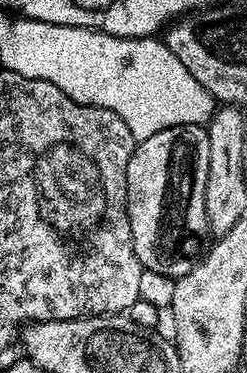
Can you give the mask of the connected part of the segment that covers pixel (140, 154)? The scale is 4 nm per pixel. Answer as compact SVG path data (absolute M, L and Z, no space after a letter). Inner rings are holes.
M205 126L170 127L137 144L126 167L126 191L134 255L143 268L175 279L200 261L204 237L209 236L206 175L210 175L210 139Z

